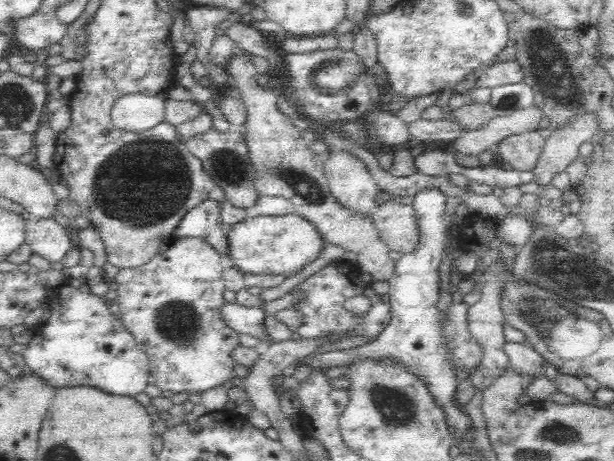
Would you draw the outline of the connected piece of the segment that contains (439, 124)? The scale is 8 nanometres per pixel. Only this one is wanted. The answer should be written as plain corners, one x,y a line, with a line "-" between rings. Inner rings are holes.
416,120
408,125
409,138
412,143
421,143
429,141
454,142
464,133
468,133
466,129
462,129
455,120

